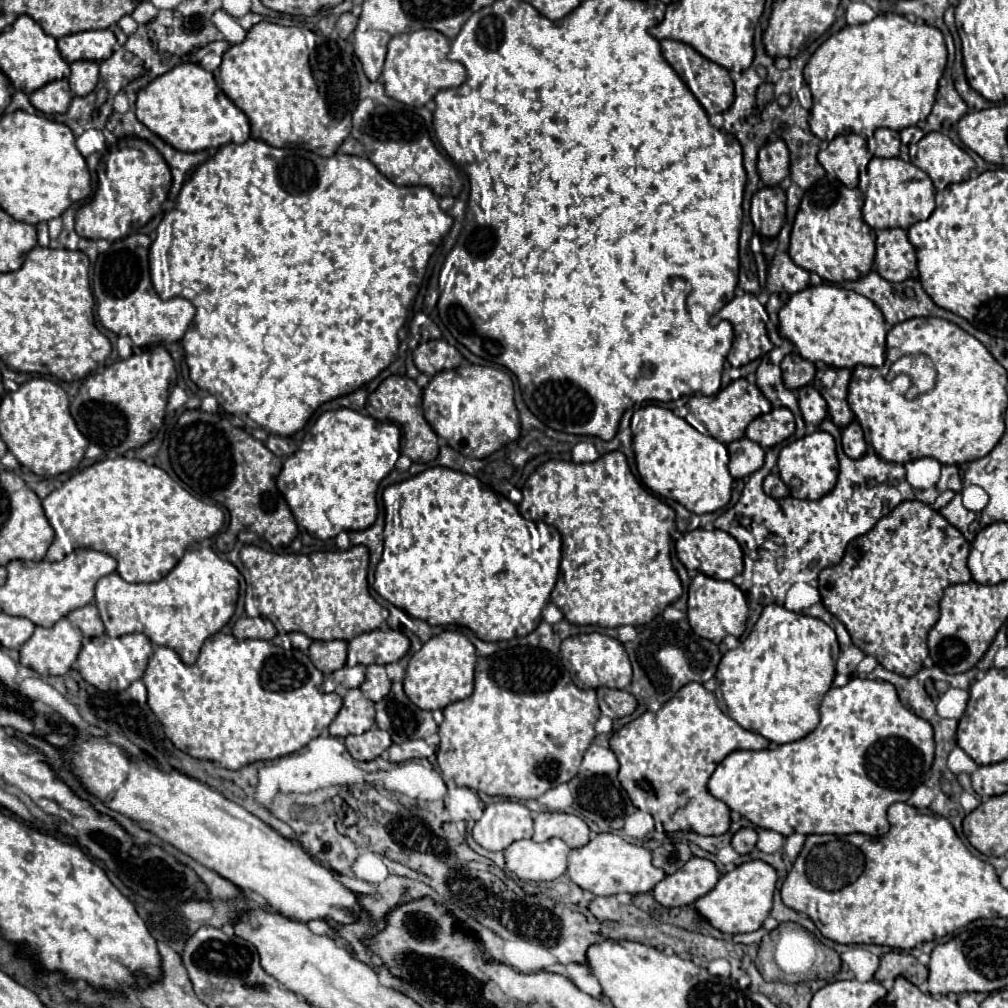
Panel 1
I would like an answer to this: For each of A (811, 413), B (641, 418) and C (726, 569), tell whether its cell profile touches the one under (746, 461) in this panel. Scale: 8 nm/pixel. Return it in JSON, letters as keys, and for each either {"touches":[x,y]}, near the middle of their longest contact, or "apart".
{"A":"apart","B":{"touches":[729,462]},"C":"apart"}

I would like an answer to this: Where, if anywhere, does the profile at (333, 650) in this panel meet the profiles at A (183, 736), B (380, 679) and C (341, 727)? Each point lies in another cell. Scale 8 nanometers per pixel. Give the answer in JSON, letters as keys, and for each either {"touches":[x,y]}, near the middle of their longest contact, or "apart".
{"A":{"touches":[315,665]},"B":"apart","C":"apart"}

